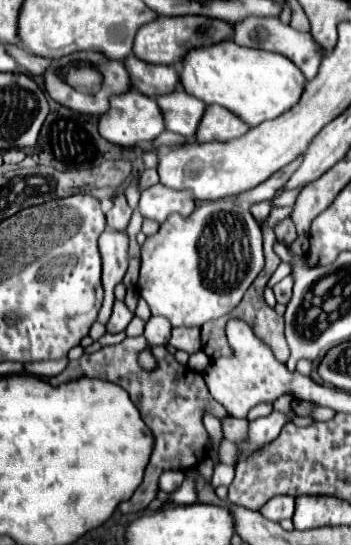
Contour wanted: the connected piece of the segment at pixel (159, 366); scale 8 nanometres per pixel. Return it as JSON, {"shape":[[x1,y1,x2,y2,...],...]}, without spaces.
{"shape":[[126,337,122,343,112,345,112,347,102,347,100,351,92,355,82,355,78,361,70,361,70,365,56,377,50,379,50,385,58,387,68,381,76,381,80,377,100,377,108,379,110,383,122,385,128,393,132,403,138,407,144,423,154,435,154,449,152,457,146,467,146,475,142,485,134,491,134,495,128,501,120,503,122,513,138,513,148,507,148,503,156,497,158,491,158,477,164,469,190,469,196,467,206,453,206,441,208,433,202,425,202,415,204,411,214,413,218,419,226,415,224,407,212,399,208,393,208,387,202,379,200,373,194,373,192,369,180,365,174,355,166,351,166,347,156,347,154,349,154,359,156,359,156,369,146,371,138,365,138,353,146,349,144,337]]}

